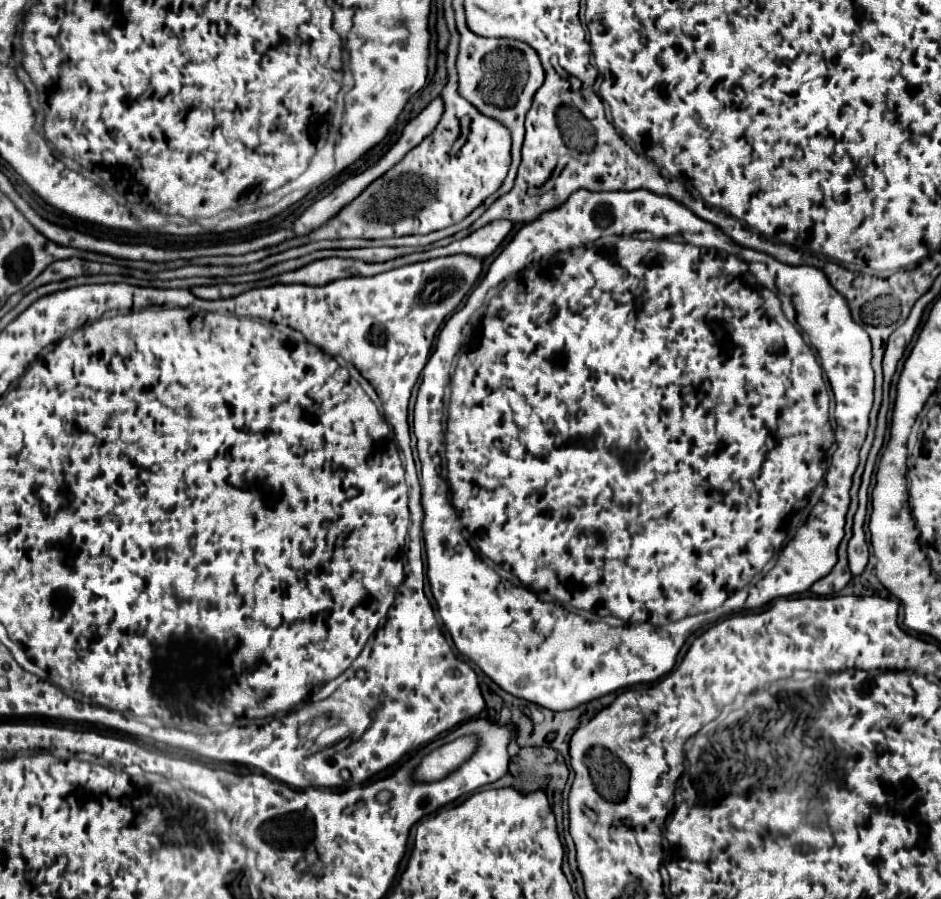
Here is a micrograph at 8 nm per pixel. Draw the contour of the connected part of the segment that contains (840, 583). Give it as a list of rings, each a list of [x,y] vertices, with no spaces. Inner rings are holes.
[[[849,535],[839,545],[839,561],[833,567],[833,571],[811,587],[811,591],[815,595],[835,595],[849,583],[851,573],[849,573],[849,567],[847,567],[847,539],[849,539]]]

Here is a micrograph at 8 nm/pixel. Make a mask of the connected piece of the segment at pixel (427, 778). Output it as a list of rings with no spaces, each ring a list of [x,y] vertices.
[[[469,735],[437,747],[427,757],[423,757],[421,765],[413,771],[413,779],[417,783],[433,783],[447,777],[449,773],[459,769],[459,765],[463,765],[471,757],[471,753],[477,751],[477,745],[477,735]]]

